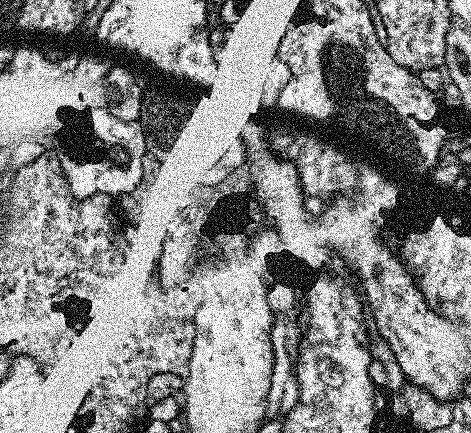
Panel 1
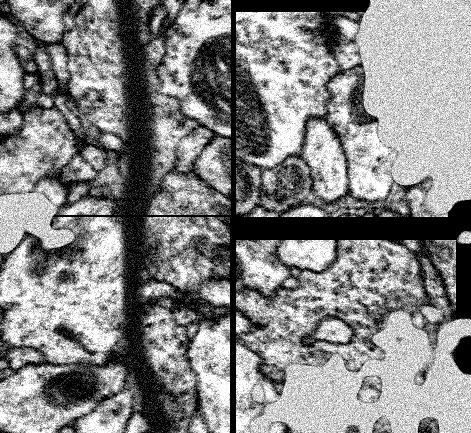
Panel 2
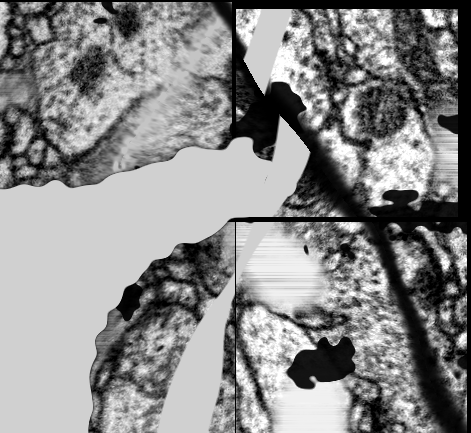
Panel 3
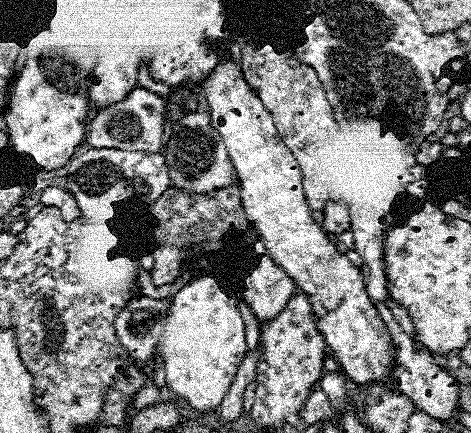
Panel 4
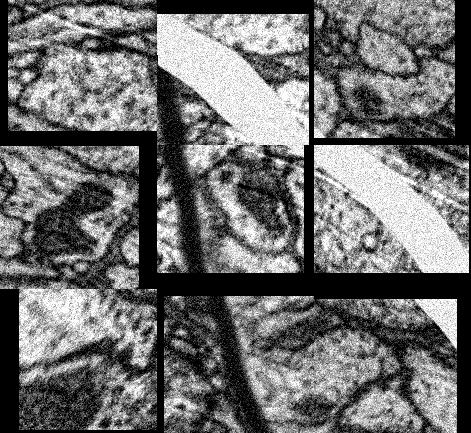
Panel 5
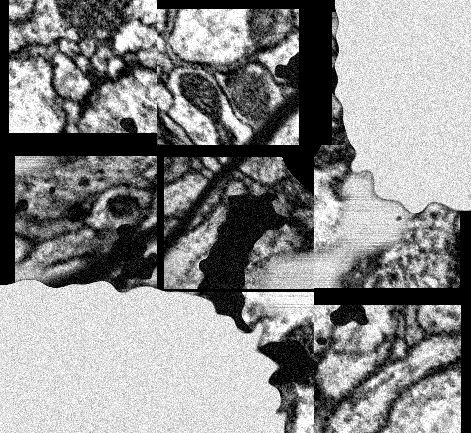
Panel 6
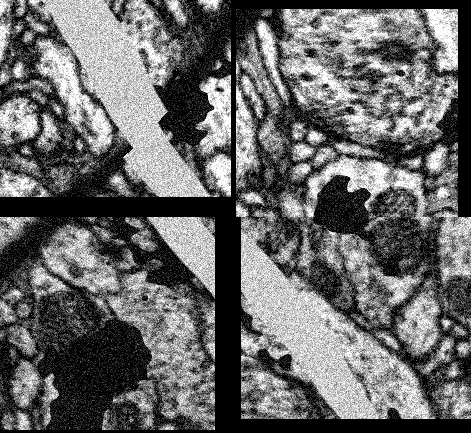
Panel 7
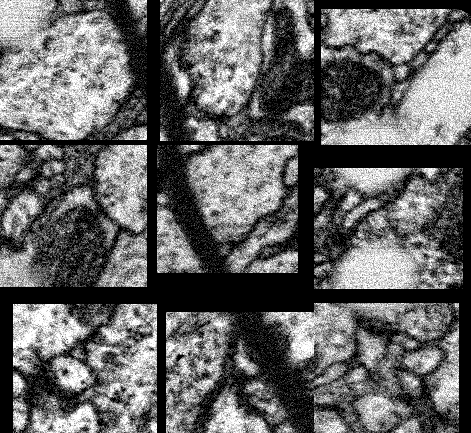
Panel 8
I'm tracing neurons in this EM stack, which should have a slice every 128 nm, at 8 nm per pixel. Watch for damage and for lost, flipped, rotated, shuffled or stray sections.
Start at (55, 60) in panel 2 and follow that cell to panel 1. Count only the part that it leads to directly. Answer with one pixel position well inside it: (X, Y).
(430, 79)

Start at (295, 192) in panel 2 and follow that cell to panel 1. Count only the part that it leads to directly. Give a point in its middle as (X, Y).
(118, 93)

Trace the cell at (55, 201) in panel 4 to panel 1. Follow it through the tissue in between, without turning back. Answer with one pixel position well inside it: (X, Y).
(25, 153)

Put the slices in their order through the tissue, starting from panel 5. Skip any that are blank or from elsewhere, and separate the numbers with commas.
5, 8, 7, 6, 4, 1, 3, 2

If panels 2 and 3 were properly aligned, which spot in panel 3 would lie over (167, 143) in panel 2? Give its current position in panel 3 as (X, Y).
(204, 139)

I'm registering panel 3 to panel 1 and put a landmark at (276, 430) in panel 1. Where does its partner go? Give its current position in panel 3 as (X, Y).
(255, 431)

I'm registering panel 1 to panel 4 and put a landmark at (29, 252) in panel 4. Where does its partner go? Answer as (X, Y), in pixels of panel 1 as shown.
(6, 251)

